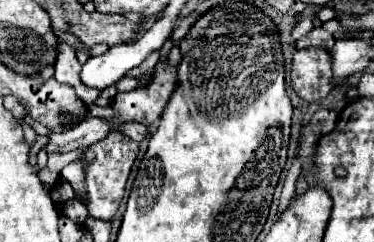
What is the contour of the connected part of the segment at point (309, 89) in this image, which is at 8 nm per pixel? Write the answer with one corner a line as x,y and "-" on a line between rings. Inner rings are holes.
303,48
293,54
291,84
307,100
323,100
331,92
331,56
321,48

